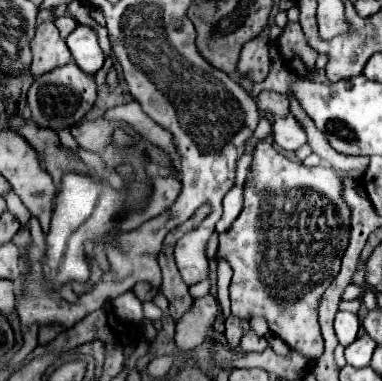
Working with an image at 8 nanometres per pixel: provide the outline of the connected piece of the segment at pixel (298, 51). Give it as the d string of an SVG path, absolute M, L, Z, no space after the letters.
M288 22L282 36L278 38L278 50L284 62L300 76L306 76L308 72L316 70L315 62L319 54L316 54L304 38L304 32L298 22Z

